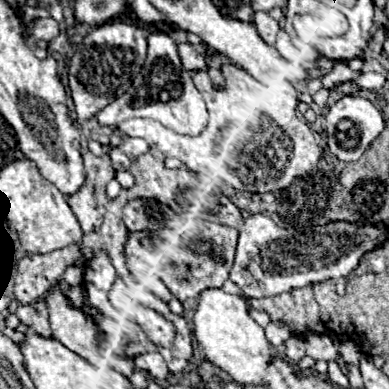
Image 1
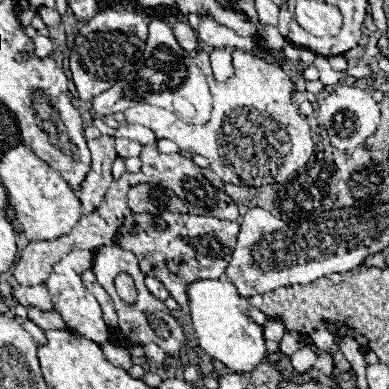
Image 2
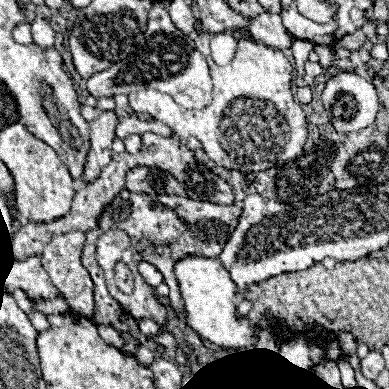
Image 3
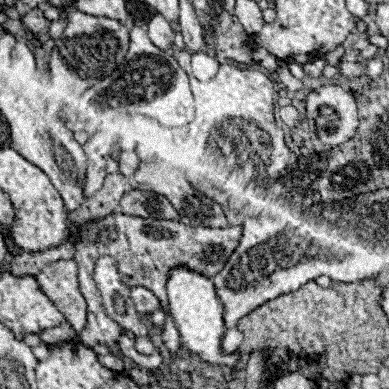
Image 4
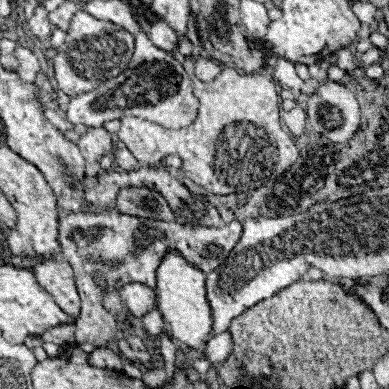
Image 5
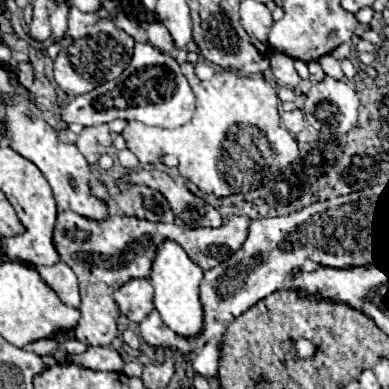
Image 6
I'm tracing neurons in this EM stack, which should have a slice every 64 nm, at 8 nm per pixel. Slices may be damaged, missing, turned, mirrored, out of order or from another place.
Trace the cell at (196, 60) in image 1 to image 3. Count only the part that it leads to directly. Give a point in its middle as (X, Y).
(181, 14)

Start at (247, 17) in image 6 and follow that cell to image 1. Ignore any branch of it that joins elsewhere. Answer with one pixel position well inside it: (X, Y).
(269, 29)

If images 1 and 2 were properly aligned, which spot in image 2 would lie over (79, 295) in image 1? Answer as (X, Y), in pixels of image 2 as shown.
(84, 280)

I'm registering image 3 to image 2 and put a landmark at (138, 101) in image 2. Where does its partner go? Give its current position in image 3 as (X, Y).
(138, 83)

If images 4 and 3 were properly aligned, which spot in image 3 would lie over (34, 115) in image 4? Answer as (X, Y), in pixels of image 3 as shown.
(41, 91)

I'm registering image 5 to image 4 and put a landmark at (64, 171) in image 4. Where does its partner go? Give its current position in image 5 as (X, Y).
(59, 169)

